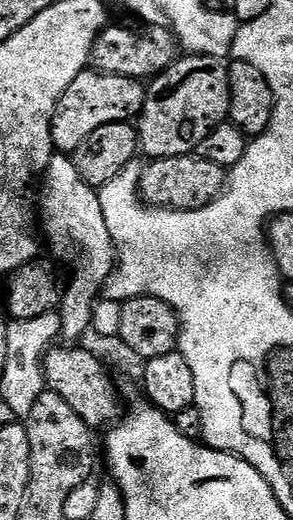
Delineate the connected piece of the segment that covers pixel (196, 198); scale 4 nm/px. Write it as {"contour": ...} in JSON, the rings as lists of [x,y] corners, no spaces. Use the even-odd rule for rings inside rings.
{"contour":[[[198,154],[152,159],[143,167],[143,176],[139,179],[139,197],[148,207],[164,211],[200,211],[223,194],[227,185],[227,177],[228,172],[224,168],[200,159]]]}

